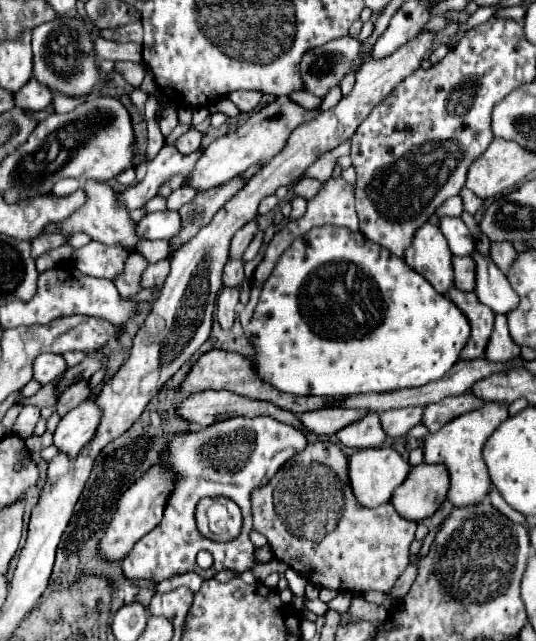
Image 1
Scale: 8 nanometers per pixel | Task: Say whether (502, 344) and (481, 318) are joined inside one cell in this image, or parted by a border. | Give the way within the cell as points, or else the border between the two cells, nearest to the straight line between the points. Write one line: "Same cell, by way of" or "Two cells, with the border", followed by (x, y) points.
Two cells, with the border (484, 358), (484, 351), (486, 350), (486, 345), (488, 345), (489, 343), (490, 335), (492, 334), (494, 328), (495, 314)

